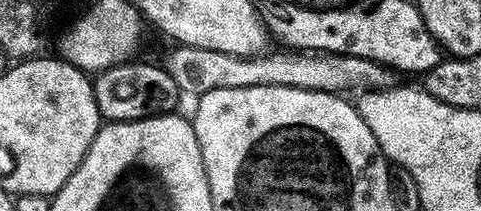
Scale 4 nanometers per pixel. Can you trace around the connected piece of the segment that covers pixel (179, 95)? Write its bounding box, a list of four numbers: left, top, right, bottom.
[93,61,183,123]

